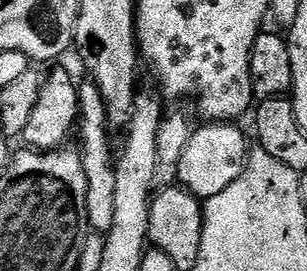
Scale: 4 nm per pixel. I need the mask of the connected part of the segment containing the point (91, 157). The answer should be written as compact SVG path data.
M92 82L78 84L78 118L76 121L76 147L82 153L84 178L86 179L86 223L93 231L105 234L112 230L116 211L115 157L110 156L110 135L112 130L106 123L104 98Z

